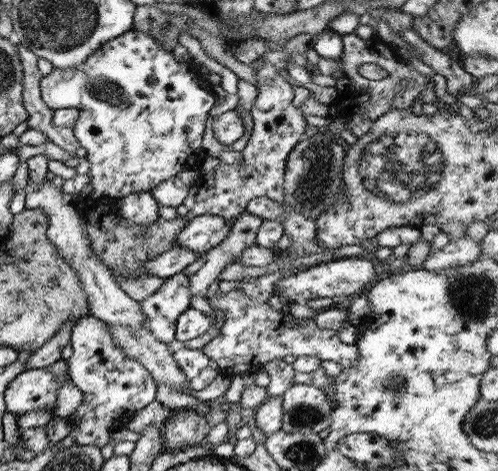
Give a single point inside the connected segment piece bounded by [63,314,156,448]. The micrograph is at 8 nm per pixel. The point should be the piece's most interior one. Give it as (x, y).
(111, 386)

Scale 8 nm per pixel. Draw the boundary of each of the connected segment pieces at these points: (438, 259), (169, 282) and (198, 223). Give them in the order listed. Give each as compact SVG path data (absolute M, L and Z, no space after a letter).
M467 235L448 242L441 249L430 253L423 262L421 268L431 273L441 273L445 269L455 269L469 265L480 257L480 248L477 240L471 240Z
M183 271L177 272L166 278L154 293L140 301L140 306L148 318L145 327L166 346L173 342L178 314L190 306L188 278Z
M202 214L189 217L185 228L176 234L176 244L191 252L205 253L221 242L229 229L230 224L227 225L225 218L219 216Z

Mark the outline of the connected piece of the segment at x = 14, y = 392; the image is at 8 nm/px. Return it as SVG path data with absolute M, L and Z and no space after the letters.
M47 368L21 371L4 390L5 412L21 415L37 409L49 409L52 415L57 389L62 382Z

